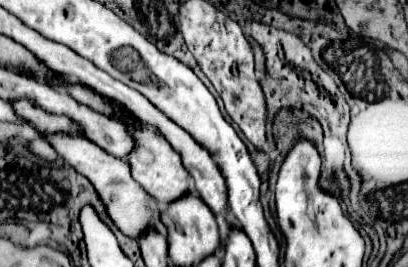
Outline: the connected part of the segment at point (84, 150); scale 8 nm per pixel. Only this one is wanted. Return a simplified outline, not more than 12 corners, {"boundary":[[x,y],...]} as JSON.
{"boundary":[[49,138],[131,240],[161,230],[159,204],[125,160],[85,138]]}

